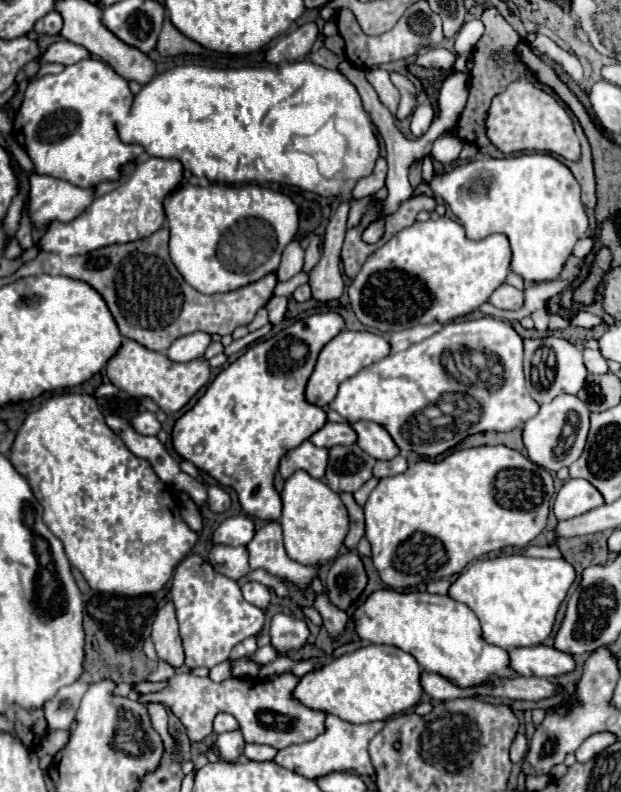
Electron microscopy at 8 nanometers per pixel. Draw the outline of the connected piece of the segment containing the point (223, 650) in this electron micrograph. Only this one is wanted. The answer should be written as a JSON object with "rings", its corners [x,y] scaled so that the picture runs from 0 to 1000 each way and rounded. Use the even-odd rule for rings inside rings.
{"rings":[[[303,701],[283,716],[274,749],[303,842],[338,845],[354,835],[364,835],[377,814],[415,802],[425,792],[425,771],[393,759],[383,736],[348,723],[322,701]]]}

